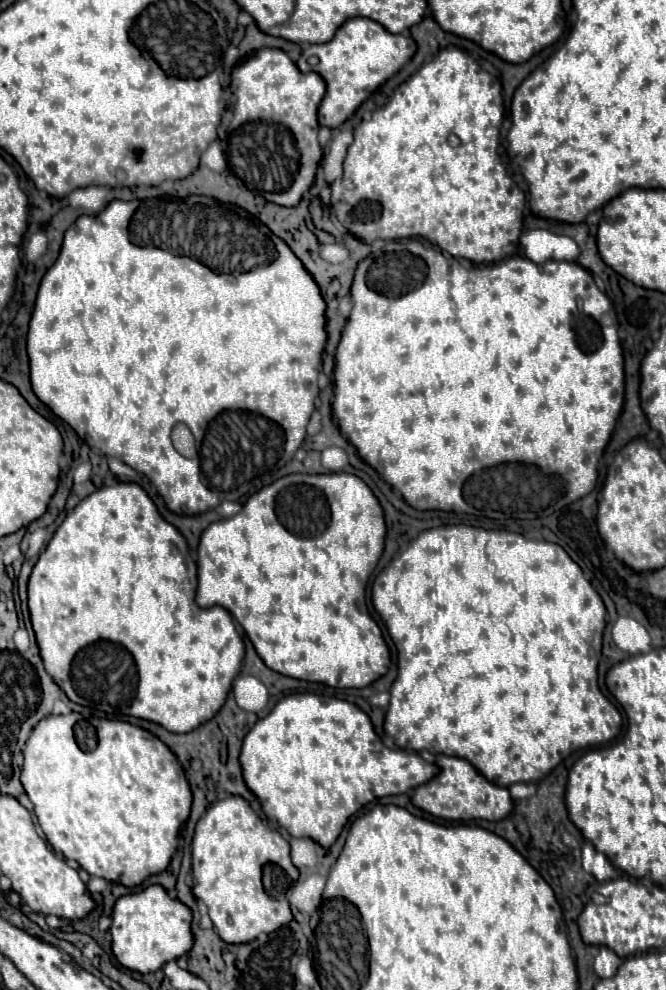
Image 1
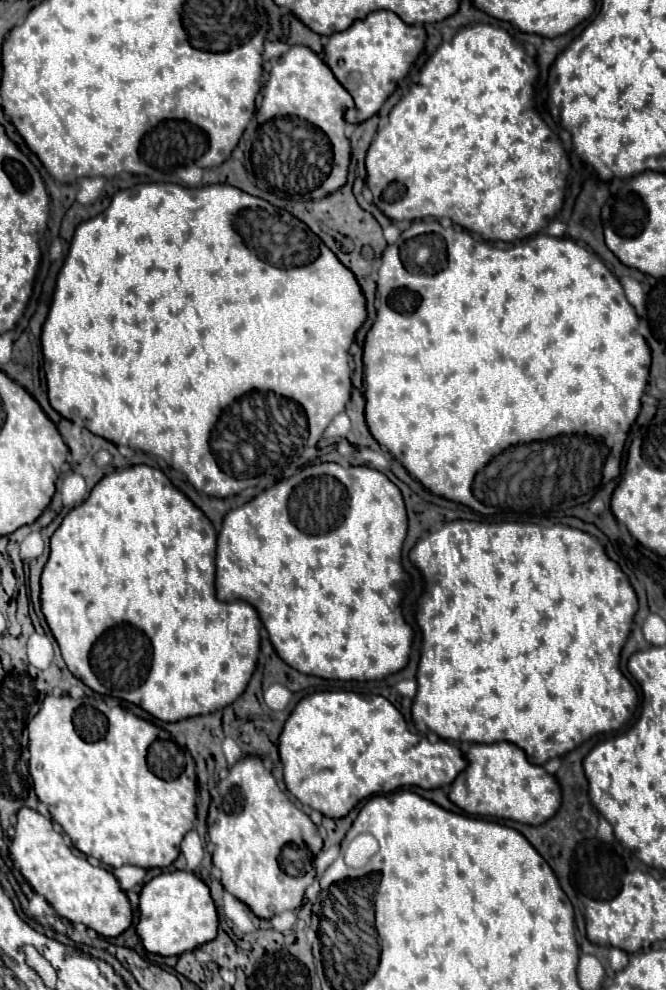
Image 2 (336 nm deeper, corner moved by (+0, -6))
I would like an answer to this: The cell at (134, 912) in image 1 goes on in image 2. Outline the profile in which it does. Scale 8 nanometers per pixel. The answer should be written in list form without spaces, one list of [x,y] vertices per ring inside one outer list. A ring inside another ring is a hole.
[[[187,870],[165,872],[149,880],[139,898],[139,924],[137,934],[143,946],[161,956],[179,956],[187,950],[195,950],[217,936],[217,908],[213,904],[207,884]]]

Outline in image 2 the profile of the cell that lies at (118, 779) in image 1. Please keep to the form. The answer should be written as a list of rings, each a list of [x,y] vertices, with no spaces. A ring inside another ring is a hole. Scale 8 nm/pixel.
[[[63,694],[63,696],[47,696],[45,698],[45,702],[43,702],[43,706],[41,706],[41,710],[39,710],[39,714],[29,722],[29,752],[31,752],[31,760],[29,760],[29,772],[31,772],[31,778],[33,778],[33,788],[35,788],[35,794],[39,796],[39,800],[49,808],[49,812],[51,812],[51,816],[53,816],[53,820],[55,822],[59,822],[61,826],[63,826],[63,832],[71,838],[71,842],[75,844],[75,848],[79,848],[85,856],[89,856],[89,858],[95,858],[95,860],[99,860],[99,862],[103,862],[103,864],[107,864],[107,866],[111,866],[111,868],[121,868],[123,864],[133,864],[133,866],[141,866],[141,868],[165,868],[165,866],[169,866],[177,856],[179,856],[179,844],[181,844],[181,840],[183,840],[183,836],[189,832],[189,830],[193,829],[193,822],[197,818],[197,797],[198,797],[198,785],[197,785],[197,776],[195,772],[195,764],[193,758],[191,758],[191,754],[187,752],[187,750],[183,750],[175,740],[173,740],[173,736],[169,734],[169,732],[165,732],[163,728],[157,728],[153,722],[149,722],[149,720],[145,720],[145,718],[139,718],[139,716],[135,716],[133,712],[129,712],[129,710],[125,710],[121,704],[117,704],[117,702],[109,702],[105,696],[99,696],[99,694],[95,694],[95,696],[85,696],[85,698],[81,698],[81,700],[73,700],[71,696],[67,696],[67,694]],[[79,708],[83,708],[85,710],[85,714],[83,714],[83,736],[77,732],[77,728],[75,728],[75,716],[77,716],[77,710]],[[157,734],[159,734],[159,738],[157,738]],[[157,738],[157,740],[155,740]],[[155,740],[155,742],[153,742]],[[153,742],[153,744],[151,744]],[[149,748],[149,750],[147,750]],[[149,766],[149,768],[147,768]],[[179,766],[185,766],[185,769],[181,774],[179,774]],[[175,774],[179,774],[175,780],[173,780],[173,776]],[[159,776],[159,778],[157,778]],[[163,778],[163,780],[161,780]],[[165,780],[173,780],[173,782],[165,782]]]

